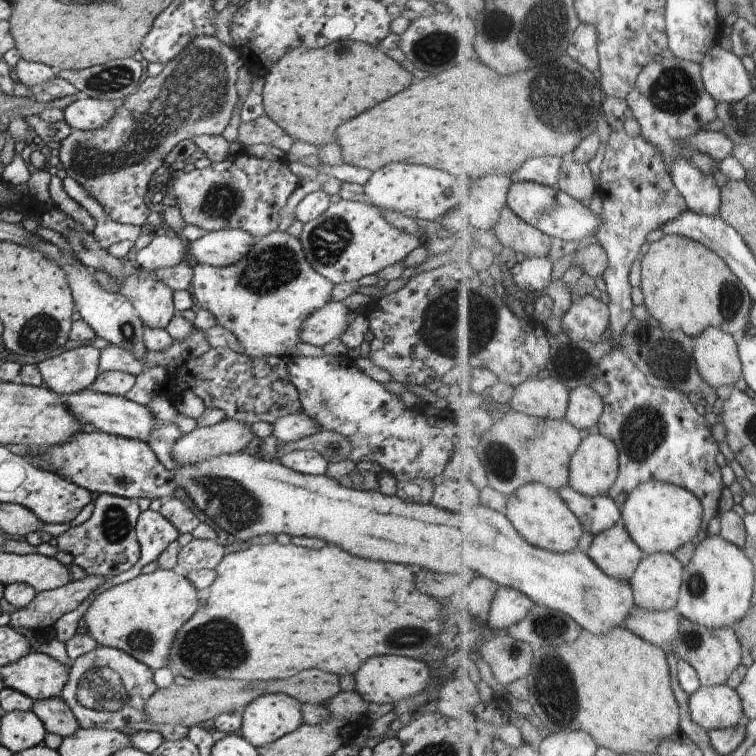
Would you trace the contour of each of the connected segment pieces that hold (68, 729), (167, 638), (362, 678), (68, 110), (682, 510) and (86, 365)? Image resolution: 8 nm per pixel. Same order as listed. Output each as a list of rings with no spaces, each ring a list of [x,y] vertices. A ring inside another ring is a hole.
[[[61,696],[33,701],[31,711],[44,723],[48,733],[64,738],[79,729],[76,717]]]
[[[158,569],[149,574],[140,573],[129,581],[100,592],[83,615],[90,634],[98,645],[109,646],[131,654],[153,671],[166,667],[170,647],[177,630],[198,610],[198,590],[178,569]]]
[[[374,656],[366,660],[355,673],[356,692],[367,702],[395,704],[413,697],[428,686],[430,665],[423,660],[404,656]]]
[[[100,99],[77,100],[69,104],[62,112],[63,120],[73,129],[85,131],[103,127],[117,111],[122,101],[101,101]]]
[[[648,481],[638,486],[623,507],[626,524],[635,541],[649,554],[673,553],[700,536],[707,514],[703,499],[692,490],[668,481]]]
[[[93,345],[76,346],[37,364],[43,384],[59,395],[88,388],[99,370],[101,350]]]

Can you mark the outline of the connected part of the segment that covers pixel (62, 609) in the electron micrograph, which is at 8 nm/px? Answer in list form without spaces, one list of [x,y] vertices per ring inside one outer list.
[[[87,575],[63,587],[36,593],[24,608],[10,614],[8,625],[24,626],[34,631],[52,627],[64,614],[76,610],[94,590],[106,584],[107,580],[102,575]]]

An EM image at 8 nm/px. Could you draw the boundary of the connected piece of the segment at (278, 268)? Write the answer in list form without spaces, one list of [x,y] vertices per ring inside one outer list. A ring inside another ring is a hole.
[[[274,231],[265,237],[257,240],[252,250],[247,254],[246,257],[240,259],[236,264],[230,265],[229,267],[217,267],[207,265],[206,263],[198,263],[193,268],[193,277],[191,282],[190,291],[193,294],[196,305],[204,310],[211,312],[217,320],[218,325],[222,325],[224,328],[231,330],[236,336],[239,342],[237,350],[240,353],[244,353],[250,358],[260,357],[280,357],[290,356],[292,352],[291,348],[295,347],[295,344],[300,342],[299,330],[301,329],[302,323],[306,317],[309,317],[315,310],[322,308],[328,301],[331,300],[332,289],[335,284],[330,282],[327,278],[324,278],[321,274],[318,274],[310,263],[306,260],[305,250],[297,238],[290,236],[287,232]]]

